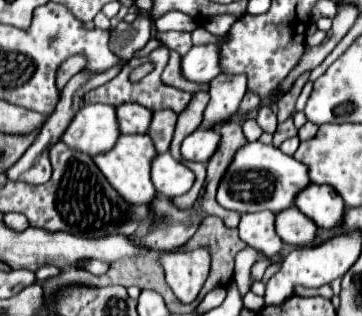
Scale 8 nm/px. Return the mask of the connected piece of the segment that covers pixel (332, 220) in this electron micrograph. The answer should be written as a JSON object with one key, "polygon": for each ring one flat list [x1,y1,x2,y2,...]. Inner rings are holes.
{"polygon":[[310,184,296,196,296,208,306,214,318,228,338,230,344,224,346,206,340,200,340,194,332,186,318,186]]}

